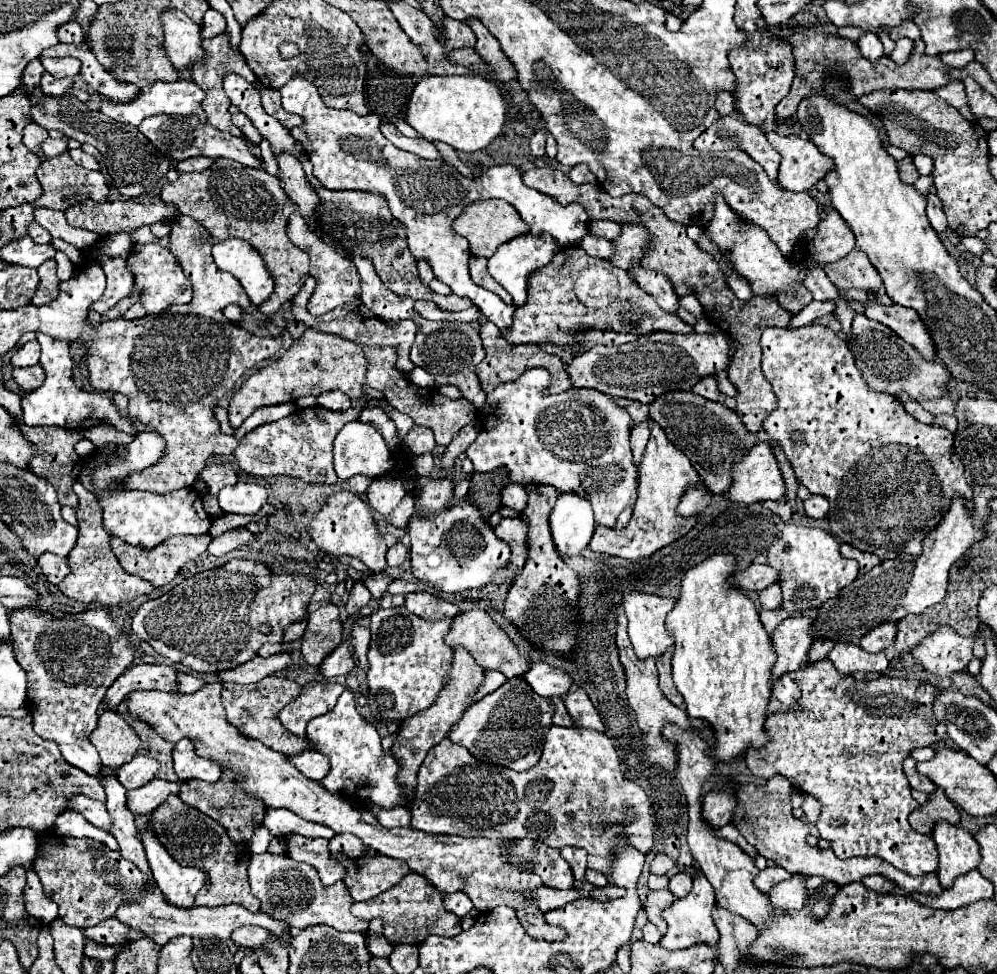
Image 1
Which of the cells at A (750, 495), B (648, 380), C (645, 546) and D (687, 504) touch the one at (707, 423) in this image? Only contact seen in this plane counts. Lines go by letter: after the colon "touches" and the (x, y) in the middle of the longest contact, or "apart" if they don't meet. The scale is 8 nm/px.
A: touches (735, 464)
B: touches (669, 391)
C: touches (678, 448)
D: touches (706, 486)

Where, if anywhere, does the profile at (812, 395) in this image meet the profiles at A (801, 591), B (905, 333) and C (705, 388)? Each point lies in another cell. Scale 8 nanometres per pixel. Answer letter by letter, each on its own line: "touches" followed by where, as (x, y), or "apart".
A: touches (834, 537)
B: apart
C: apart

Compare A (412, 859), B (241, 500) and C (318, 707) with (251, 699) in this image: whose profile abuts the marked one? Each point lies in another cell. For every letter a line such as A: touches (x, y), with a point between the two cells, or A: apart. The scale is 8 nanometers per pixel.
A: touches (240, 730)
B: apart
C: touches (285, 725)

